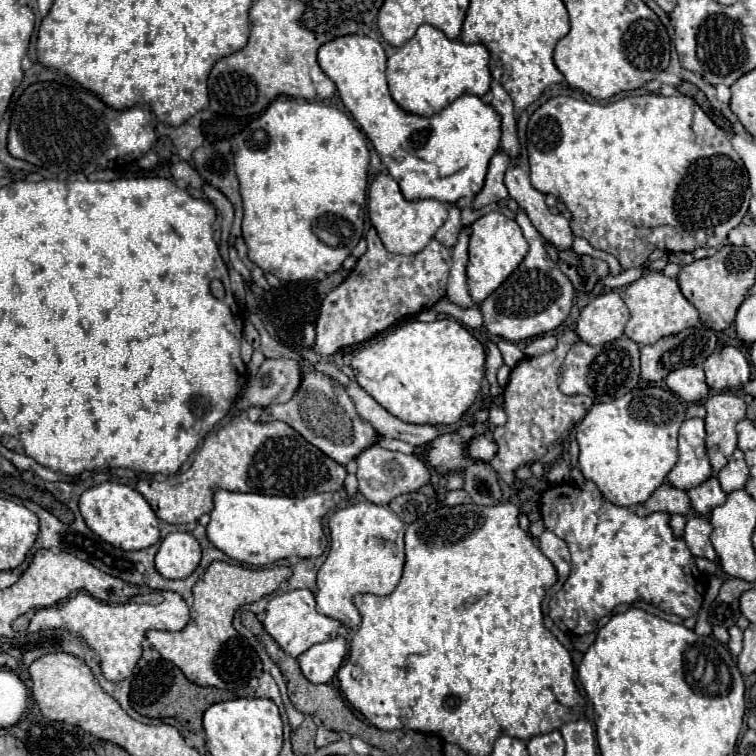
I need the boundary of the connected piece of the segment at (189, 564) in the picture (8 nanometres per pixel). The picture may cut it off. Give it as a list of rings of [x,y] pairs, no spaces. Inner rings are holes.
[[[171,532],[155,554],[155,568],[163,578],[187,578],[201,560],[201,546],[189,532]]]

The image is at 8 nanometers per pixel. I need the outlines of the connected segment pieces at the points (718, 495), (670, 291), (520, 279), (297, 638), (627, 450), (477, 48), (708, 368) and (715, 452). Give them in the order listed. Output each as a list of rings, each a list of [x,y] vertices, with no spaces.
[[[715,474],[701,486],[691,488],[687,494],[689,494],[691,506],[697,514],[709,514],[713,508],[721,506],[721,502],[725,502],[725,498],[727,498],[727,494],[721,490]]]
[[[647,272],[637,282],[629,284],[623,300],[631,312],[631,318],[625,326],[625,336],[631,338],[637,344],[653,344],[659,338],[677,334],[685,328],[699,324],[699,314],[693,304],[685,300],[685,296],[679,290],[677,280],[667,278],[663,272]]]
[[[523,210],[517,212],[517,224],[521,226],[525,240],[531,246],[529,254],[519,264],[519,268],[479,306],[489,334],[501,336],[509,342],[529,340],[533,336],[555,330],[569,316],[571,306],[573,306],[573,296],[575,296],[573,284],[559,270],[559,266],[549,258],[541,242],[541,234],[535,230],[535,226],[531,224],[531,220],[527,218]]]
[[[291,590],[279,596],[273,596],[267,604],[265,610],[265,620],[263,620],[265,630],[271,634],[271,638],[293,658],[297,658],[299,654],[303,654],[305,650],[309,650],[313,644],[319,642],[327,642],[331,638],[337,638],[337,630],[339,630],[339,622],[323,616],[315,610],[315,596],[311,590]]]
[[[635,388],[613,402],[593,404],[587,416],[577,424],[581,474],[595,482],[603,498],[615,506],[635,506],[645,502],[649,494],[653,494],[653,490],[663,484],[669,470],[677,464],[677,430],[683,420],[685,404],[665,388]]]
[[[423,24],[415,36],[387,60],[387,82],[395,104],[417,116],[433,116],[463,94],[483,96],[491,86],[489,52],[483,44],[449,40],[441,30]]]
[[[725,346],[721,352],[711,354],[703,364],[707,384],[717,392],[727,388],[739,388],[749,382],[749,362],[739,348]]]
[[[721,392],[713,394],[705,402],[705,430],[707,430],[707,454],[715,472],[719,472],[737,448],[735,424],[745,418],[747,404],[743,398]]]

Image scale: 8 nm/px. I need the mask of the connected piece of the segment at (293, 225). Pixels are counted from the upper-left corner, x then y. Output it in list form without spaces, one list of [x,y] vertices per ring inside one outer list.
[[[287,98],[287,100],[273,100],[267,110],[247,124],[231,142],[233,156],[235,156],[235,172],[241,184],[241,198],[243,198],[243,238],[249,250],[249,260],[257,266],[265,268],[265,272],[277,276],[285,282],[297,280],[323,280],[325,276],[333,274],[341,268],[343,260],[351,254],[357,246],[359,238],[363,236],[363,222],[365,222],[365,194],[368,190],[369,148],[367,138],[353,126],[351,118],[337,107],[323,102],[313,102],[303,98]]]

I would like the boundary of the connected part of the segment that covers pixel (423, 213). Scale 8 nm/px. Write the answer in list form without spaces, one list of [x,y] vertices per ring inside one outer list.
[[[379,174],[369,188],[369,220],[377,230],[383,246],[393,254],[417,254],[427,242],[435,236],[435,232],[443,226],[447,218],[447,204],[439,200],[415,200],[409,202],[403,198],[399,184],[389,174]]]

